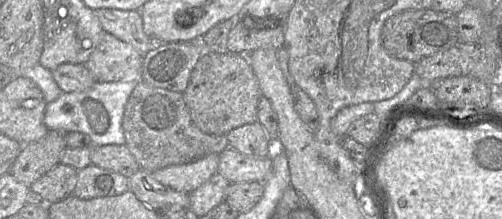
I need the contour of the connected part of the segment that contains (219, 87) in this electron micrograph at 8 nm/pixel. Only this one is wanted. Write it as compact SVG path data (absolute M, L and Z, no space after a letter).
M204 52L183 96L192 122L206 134L226 135L237 127L257 121L260 87L245 54Z

